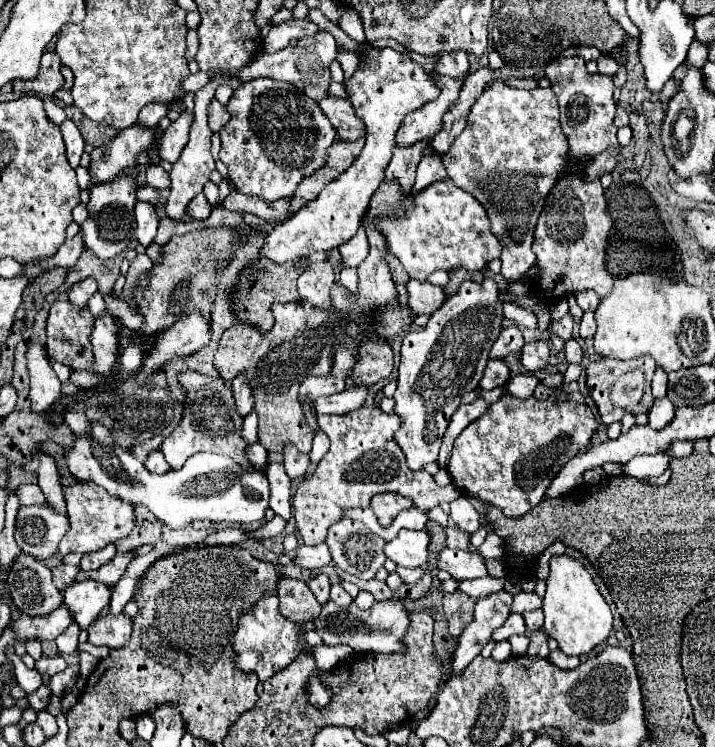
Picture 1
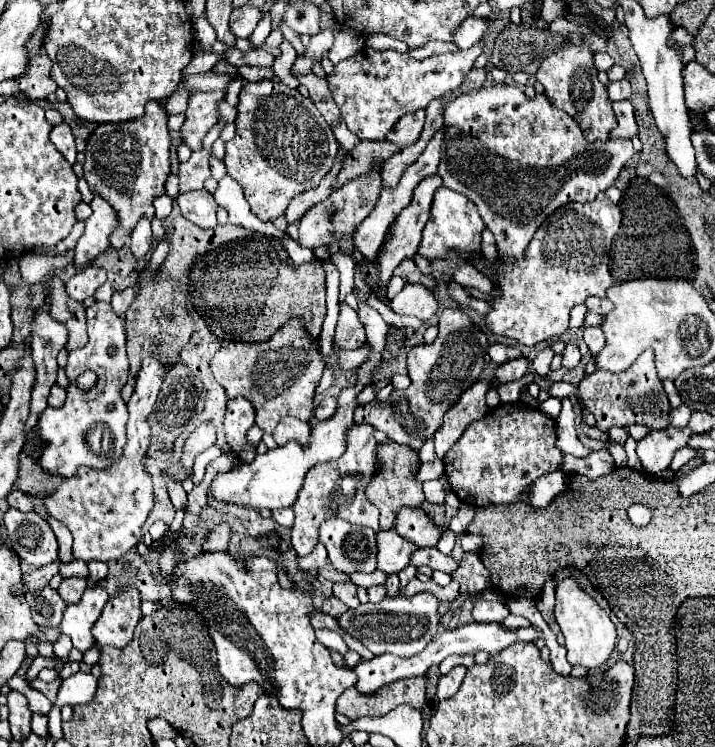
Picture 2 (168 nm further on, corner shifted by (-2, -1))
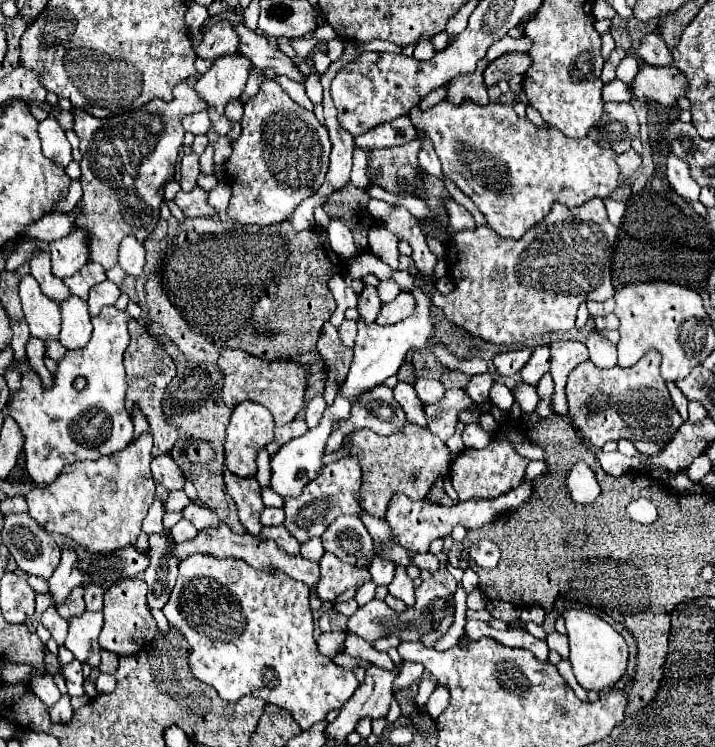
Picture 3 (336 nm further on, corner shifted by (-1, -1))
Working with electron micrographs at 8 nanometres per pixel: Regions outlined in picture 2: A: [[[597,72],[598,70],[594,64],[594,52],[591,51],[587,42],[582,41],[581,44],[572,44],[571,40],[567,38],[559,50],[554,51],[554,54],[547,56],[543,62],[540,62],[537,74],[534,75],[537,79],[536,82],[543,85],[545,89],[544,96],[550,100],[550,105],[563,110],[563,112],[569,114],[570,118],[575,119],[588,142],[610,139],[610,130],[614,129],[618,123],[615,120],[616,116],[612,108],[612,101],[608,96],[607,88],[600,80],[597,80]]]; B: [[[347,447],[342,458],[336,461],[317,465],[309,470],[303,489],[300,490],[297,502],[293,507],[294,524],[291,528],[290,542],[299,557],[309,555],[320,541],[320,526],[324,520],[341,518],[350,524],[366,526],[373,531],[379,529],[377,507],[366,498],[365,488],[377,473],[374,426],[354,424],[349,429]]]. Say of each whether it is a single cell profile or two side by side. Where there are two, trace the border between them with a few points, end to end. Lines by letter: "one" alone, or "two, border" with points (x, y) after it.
A: one
B: one

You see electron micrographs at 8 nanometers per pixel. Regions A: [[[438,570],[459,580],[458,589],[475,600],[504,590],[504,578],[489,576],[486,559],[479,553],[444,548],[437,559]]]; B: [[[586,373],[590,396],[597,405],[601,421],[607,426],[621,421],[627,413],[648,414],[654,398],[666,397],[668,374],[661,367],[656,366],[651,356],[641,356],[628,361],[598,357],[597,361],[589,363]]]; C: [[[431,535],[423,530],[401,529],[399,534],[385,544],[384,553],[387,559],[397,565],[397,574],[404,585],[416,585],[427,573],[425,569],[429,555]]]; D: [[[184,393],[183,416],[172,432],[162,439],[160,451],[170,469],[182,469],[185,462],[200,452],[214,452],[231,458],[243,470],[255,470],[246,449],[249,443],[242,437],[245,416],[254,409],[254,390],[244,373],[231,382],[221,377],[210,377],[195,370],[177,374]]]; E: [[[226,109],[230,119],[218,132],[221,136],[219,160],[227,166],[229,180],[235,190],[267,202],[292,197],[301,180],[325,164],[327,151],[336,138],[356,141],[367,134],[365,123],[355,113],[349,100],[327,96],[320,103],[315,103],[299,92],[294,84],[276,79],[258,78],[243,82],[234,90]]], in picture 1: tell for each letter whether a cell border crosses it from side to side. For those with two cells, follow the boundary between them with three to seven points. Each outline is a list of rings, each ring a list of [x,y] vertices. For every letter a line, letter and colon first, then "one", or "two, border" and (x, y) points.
A: two, border (488, 576), (461, 579), (459, 581)
B: two, border (656, 366), (650, 382), (653, 398)
C: two, border (397, 566), (401, 565), (409, 568), (420, 566), (424, 569)
D: two, border (230, 382), (234, 403), (237, 406), (237, 410), (244, 417)
E: two, border (318, 103), (318, 106), (334, 128), (336, 137)

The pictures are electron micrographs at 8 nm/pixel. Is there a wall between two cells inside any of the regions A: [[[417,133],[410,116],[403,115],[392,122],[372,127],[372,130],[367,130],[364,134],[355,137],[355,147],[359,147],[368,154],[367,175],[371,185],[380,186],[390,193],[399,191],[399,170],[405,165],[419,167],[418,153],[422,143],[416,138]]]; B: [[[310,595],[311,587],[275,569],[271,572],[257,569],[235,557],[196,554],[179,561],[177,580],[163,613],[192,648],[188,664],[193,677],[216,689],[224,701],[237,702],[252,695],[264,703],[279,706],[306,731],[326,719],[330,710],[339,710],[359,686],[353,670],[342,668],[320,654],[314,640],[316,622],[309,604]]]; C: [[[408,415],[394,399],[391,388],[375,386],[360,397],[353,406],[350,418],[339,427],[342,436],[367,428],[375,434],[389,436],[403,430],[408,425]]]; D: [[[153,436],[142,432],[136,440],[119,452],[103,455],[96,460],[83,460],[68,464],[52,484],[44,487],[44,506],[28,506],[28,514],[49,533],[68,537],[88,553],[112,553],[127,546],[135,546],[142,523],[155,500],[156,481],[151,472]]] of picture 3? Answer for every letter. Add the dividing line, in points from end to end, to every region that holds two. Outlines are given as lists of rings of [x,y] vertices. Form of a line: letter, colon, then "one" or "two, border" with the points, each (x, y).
A: two, border (416, 138), (402, 145), (369, 148), (366, 151)
B: one
C: one
D: one

